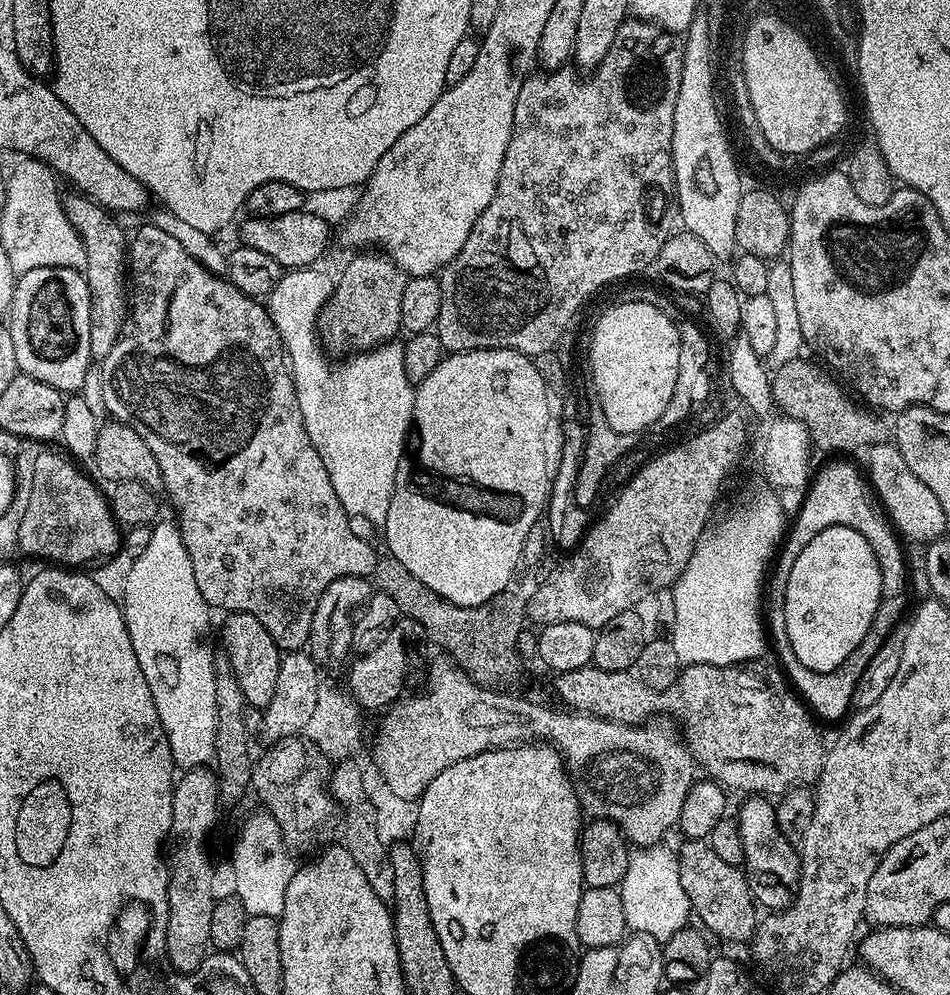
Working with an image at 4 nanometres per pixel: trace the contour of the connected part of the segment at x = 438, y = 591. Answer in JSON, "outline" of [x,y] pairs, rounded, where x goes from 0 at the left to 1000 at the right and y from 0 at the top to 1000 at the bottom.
{"outline":[[[504,350],[498,354],[477,354],[467,361],[443,386],[437,387],[438,403],[434,413],[436,427],[436,445],[432,453],[421,461],[419,476],[415,484],[415,492],[411,501],[411,509],[403,512],[404,543],[408,546],[408,555],[422,567],[424,574],[431,579],[440,581],[448,589],[453,589],[455,599],[464,599],[482,609],[503,609],[512,607],[525,599],[536,590],[543,570],[548,570],[551,545],[558,531],[571,523],[579,497],[579,466],[577,470],[577,409],[576,396],[579,389],[572,382],[561,366],[561,359],[552,358],[548,354],[532,350]]]}

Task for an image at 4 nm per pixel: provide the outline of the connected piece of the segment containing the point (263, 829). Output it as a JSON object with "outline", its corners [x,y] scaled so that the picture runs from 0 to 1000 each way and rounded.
{"outline":[[[277,812],[263,819],[255,830],[246,852],[245,897],[254,905],[261,921],[294,922],[300,910],[301,893],[314,871],[304,855],[288,820]]]}

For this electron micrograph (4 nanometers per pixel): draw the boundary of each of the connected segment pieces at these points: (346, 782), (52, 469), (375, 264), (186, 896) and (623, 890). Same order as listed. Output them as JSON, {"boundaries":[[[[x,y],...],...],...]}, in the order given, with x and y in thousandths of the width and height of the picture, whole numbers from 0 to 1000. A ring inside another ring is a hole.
{"boundaries":[[[[359,767],[346,781],[346,796],[349,803],[358,809],[358,835],[360,834],[359,849],[365,853],[373,866],[381,873],[385,886],[393,891],[394,898],[402,903],[404,909],[412,910],[415,903],[415,872],[411,866],[409,849],[400,844],[396,829],[396,814],[386,802],[382,786],[382,775],[371,770],[372,767]]],[[[39,453],[36,460],[35,488],[32,505],[23,527],[19,534],[20,554],[26,559],[39,559],[42,565],[54,565],[59,569],[71,569],[76,573],[84,573],[87,567],[109,567],[121,555],[128,551],[128,535],[114,508],[113,497],[87,474],[81,463],[73,460],[66,453]]],[[[375,255],[349,290],[349,297],[337,313],[335,337],[346,355],[374,356],[418,341],[423,331],[423,291],[431,278],[403,255]]],[[[218,771],[199,772],[194,781],[184,785],[181,793],[181,829],[175,845],[175,867],[177,869],[177,965],[191,979],[202,979],[221,957],[221,925],[227,905],[223,901],[223,864],[219,861],[219,839],[227,828],[228,781]]],[[[698,847],[684,848],[662,855],[659,878],[651,890],[660,936],[684,939],[684,943],[696,947],[725,932],[731,921],[726,903],[722,903],[722,894],[718,894],[714,882],[714,859],[708,853],[706,856],[699,851]]]]}

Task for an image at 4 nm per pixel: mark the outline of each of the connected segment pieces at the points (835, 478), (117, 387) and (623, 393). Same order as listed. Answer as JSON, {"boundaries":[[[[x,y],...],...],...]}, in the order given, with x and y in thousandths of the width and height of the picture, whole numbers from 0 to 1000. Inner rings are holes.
{"boundaries":[[[[872,466],[860,478],[858,475],[854,479],[851,493],[846,495],[845,503],[841,504],[840,511],[842,516],[839,517],[838,524],[835,527],[833,524],[828,532],[827,542],[815,563],[815,574],[806,587],[807,594],[813,594],[813,603],[817,606],[817,611],[811,612],[809,615],[807,612],[806,631],[811,636],[812,650],[813,647],[817,650],[817,659],[821,662],[820,670],[832,684],[833,690],[844,701],[845,707],[864,725],[865,723],[887,725],[894,719],[893,711],[901,699],[901,690],[904,689],[909,674],[919,669],[922,663],[918,655],[926,659],[927,654],[923,653],[922,647],[909,647],[909,651],[901,651],[899,657],[895,657],[895,661],[891,661],[891,665],[886,665],[884,671],[873,675],[853,673],[844,669],[844,665],[840,665],[840,657],[836,657],[832,649],[832,641],[827,637],[825,613],[821,608],[825,605],[827,585],[832,581],[836,564],[840,562],[840,557],[844,557],[844,553],[848,553],[848,549],[853,549],[853,541],[857,541],[857,537],[861,537],[866,531],[891,529],[895,533],[903,533],[903,537],[907,537],[907,541],[916,545],[916,553],[920,553],[920,561],[923,563],[926,559],[926,519],[932,515],[931,509],[922,499],[921,490],[912,481],[906,471],[904,474],[897,466]],[[816,571],[817,576],[815,576]]],[[[152,223],[140,237],[138,234],[137,244],[133,249],[133,269],[137,274],[137,321],[122,343],[120,352],[116,352],[116,356],[112,356],[112,360],[104,363],[103,401],[112,406],[115,419],[139,429],[148,437],[165,461],[166,468],[169,469],[172,497],[177,497],[185,510],[183,523],[189,532],[196,557],[200,557],[200,565],[204,569],[204,585],[208,585],[208,593],[220,612],[233,611],[233,616],[236,617],[263,617],[272,621],[276,629],[280,629],[280,637],[284,637],[284,641],[288,641],[291,648],[300,656],[319,652],[324,646],[327,622],[331,621],[339,595],[356,581],[391,580],[391,575],[396,571],[396,555],[371,532],[366,515],[362,512],[363,504],[356,501],[352,484],[347,484],[347,476],[343,476],[343,468],[335,452],[331,452],[326,436],[322,436],[312,389],[307,383],[307,371],[297,340],[277,305],[253,293],[239,280],[212,267],[204,258],[196,255],[196,251],[192,251],[192,243],[187,243],[187,239],[175,235],[175,231],[166,231],[166,227],[158,223]]],[[[672,299],[657,302],[640,310],[632,318],[623,334],[623,347],[619,350],[619,366],[623,369],[623,386],[627,389],[629,408],[638,416],[638,424],[655,438],[675,436],[691,421],[703,413],[703,405],[711,396],[714,382],[716,332],[713,323],[697,312]]]]}

